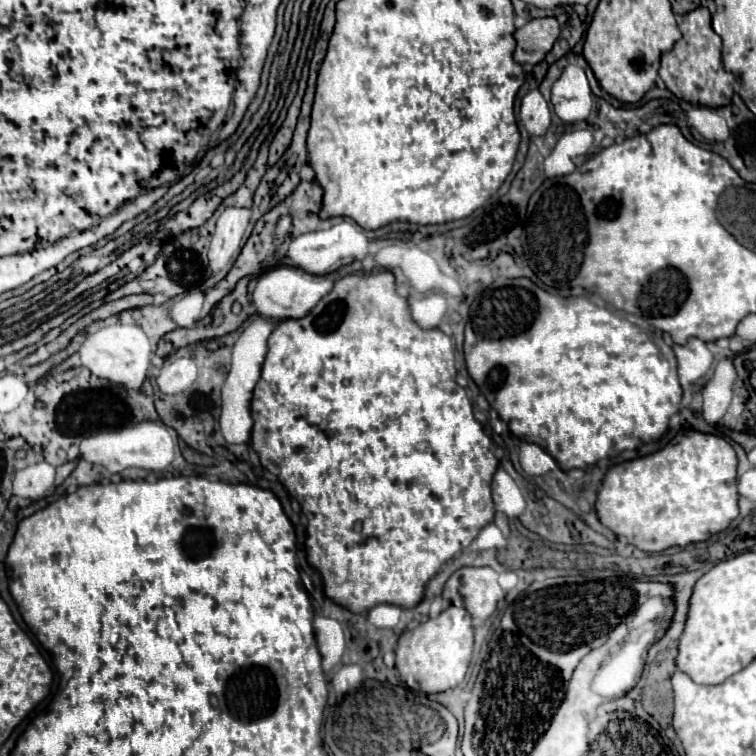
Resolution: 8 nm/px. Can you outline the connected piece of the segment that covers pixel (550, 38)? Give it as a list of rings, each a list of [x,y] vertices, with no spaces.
[[[556,17],[528,21],[522,29],[514,31],[516,39],[514,61],[520,65],[538,65],[552,49],[558,35],[560,35],[560,25]]]

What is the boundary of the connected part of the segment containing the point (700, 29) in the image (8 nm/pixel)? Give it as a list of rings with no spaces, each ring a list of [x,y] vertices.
[[[698,7],[684,15],[680,23],[682,39],[674,45],[672,51],[662,55],[660,77],[666,83],[666,89],[672,91],[678,99],[684,99],[692,105],[706,105],[706,107],[724,107],[732,99],[732,85],[734,75],[728,73],[722,65],[722,41],[714,33],[710,25],[710,11],[706,7]]]

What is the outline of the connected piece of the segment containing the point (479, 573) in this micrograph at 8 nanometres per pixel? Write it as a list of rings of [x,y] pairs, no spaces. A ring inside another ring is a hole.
[[[462,567],[448,579],[444,597],[464,605],[466,611],[472,615],[472,619],[486,621],[496,611],[496,605],[504,597],[504,591],[498,585],[498,573],[494,569],[490,569],[490,567]]]

